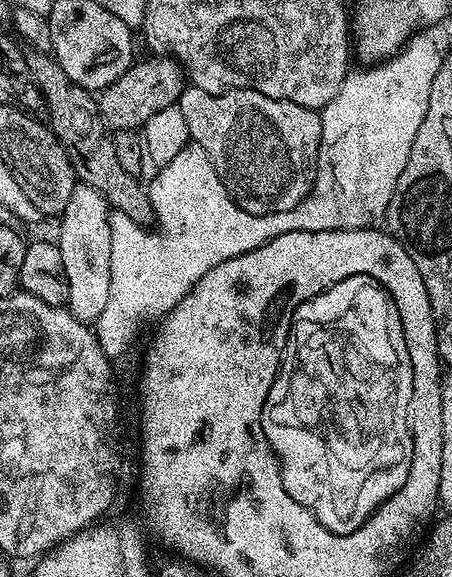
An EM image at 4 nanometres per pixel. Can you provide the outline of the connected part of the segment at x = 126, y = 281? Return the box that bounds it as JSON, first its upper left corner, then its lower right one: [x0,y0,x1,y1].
[94,41,426,360]

